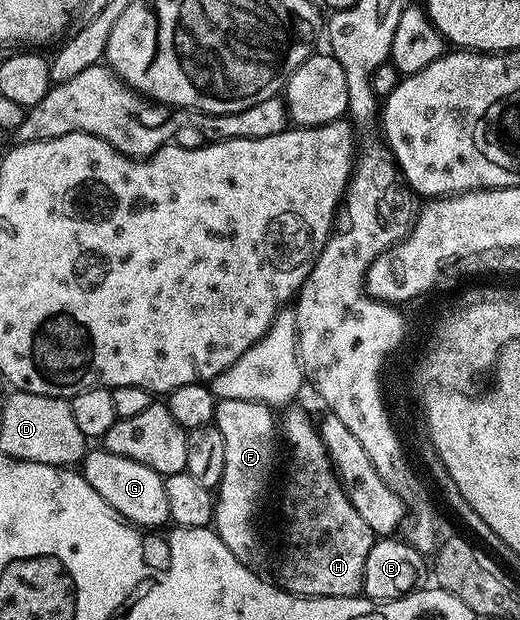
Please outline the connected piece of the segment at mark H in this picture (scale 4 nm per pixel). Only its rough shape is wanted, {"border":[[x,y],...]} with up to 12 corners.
{"border":[[281,415],[291,450],[278,586],[353,597],[376,534],[316,420]]}

